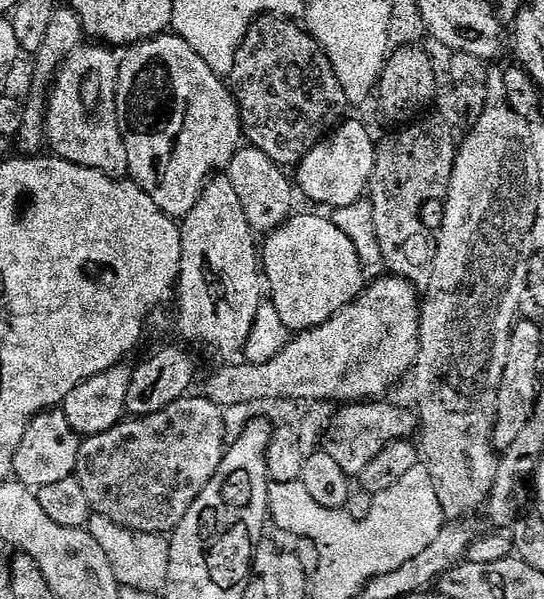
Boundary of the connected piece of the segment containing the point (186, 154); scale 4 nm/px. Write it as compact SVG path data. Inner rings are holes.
M160 34L152 40L142 40L140 44L132 44L119 60L119 83L115 86L115 117L125 129L125 143L127 145L127 162L130 165L129 176L139 189L154 202L156 207L165 215L172 218L182 218L191 213L199 195L203 193L203 186L220 170L226 169L241 147L244 139L243 123L239 121L239 107L235 105L235 98L231 95L230 87L215 73L205 66L203 59L197 55L179 36L174 34Z

